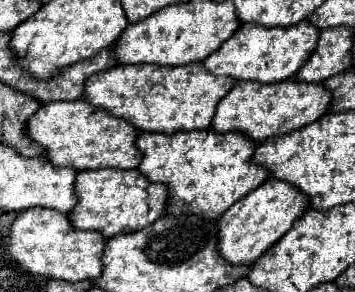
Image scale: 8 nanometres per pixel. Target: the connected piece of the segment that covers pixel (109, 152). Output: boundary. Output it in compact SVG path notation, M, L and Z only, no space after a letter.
M84 100L42 104L42 108L28 120L28 138L46 148L46 158L54 166L70 166L78 170L130 170L138 168L142 160L142 152L136 146L138 130L124 118L116 118Z

